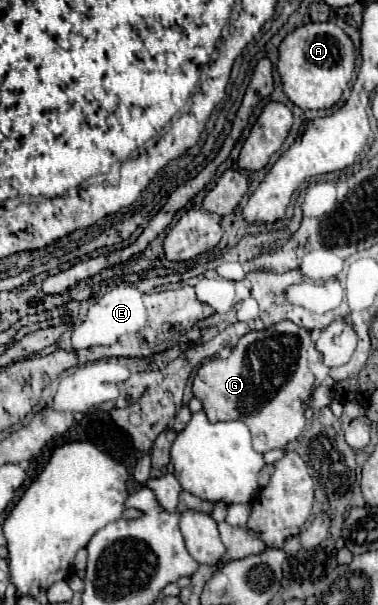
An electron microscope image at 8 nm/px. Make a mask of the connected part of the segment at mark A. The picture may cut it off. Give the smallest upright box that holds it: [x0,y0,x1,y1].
[278,23,356,109]

